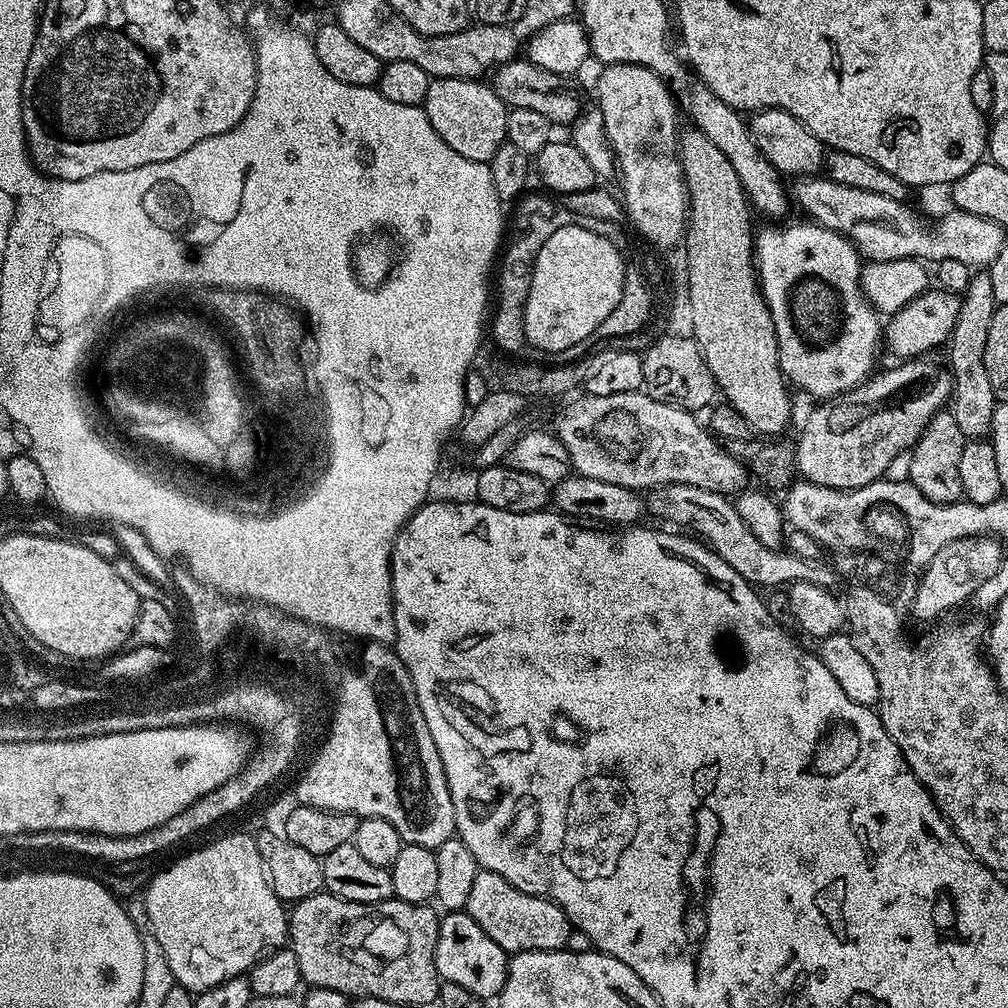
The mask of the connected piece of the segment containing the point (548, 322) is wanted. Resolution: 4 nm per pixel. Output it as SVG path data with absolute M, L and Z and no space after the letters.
M567 224L561 228L553 227L551 231L545 235L544 245L542 250L538 250L538 258L534 262L534 274L532 275L532 281L530 282L530 294L526 298L526 306L524 307L524 338L529 345L532 344L540 352L553 352L553 354L562 353L564 350L569 350L572 346L589 341L592 332L598 329L610 312L618 305L619 299L623 294L623 282L624 282L624 264L625 257L620 257L620 252L603 236L600 232L591 232L591 227L588 226L574 226L573 224Z

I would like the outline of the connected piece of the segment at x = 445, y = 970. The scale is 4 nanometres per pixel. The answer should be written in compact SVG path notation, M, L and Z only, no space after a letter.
M467 911L444 912L440 916L434 962L441 980L455 982L458 986L463 986L466 990L470 990L472 997L482 999L485 1002L495 1001L504 988L508 977L509 959L509 953L504 952L502 946L498 946L498 942L494 942L494 938L490 938L490 934L486 934L486 930L482 930L482 926L478 926L478 922L474 922L474 918L468 916Z

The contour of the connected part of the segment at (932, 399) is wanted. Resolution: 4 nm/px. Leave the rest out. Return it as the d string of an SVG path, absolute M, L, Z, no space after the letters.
M908 358L897 368L877 371L863 380L856 388L841 392L835 398L817 403L816 409L808 416L800 441L795 441L796 470L803 479L818 486L847 490L861 488L870 482L881 479L890 460L900 451L911 449L920 439L928 423L949 403L952 395L952 373L947 367L939 368L928 358Z

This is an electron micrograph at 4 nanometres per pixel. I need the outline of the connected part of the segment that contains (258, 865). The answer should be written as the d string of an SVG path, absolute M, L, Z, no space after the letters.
M236 832L233 836L224 836L174 861L169 868L161 867L148 883L142 899L150 935L162 946L162 954L166 954L166 962L170 962L177 985L193 994L216 988L235 976L244 976L269 950L289 943L285 901L279 900L270 886L252 834Z

